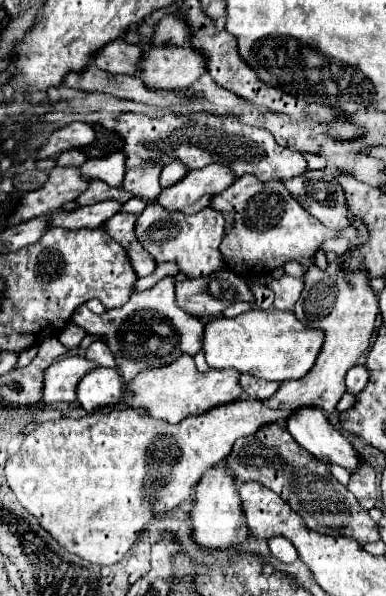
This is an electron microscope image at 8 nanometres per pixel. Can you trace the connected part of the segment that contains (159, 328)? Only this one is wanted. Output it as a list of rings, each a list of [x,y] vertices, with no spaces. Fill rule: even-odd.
[[[173,277],[161,279],[155,287],[143,293],[133,293],[123,307],[109,309],[103,315],[95,315],[85,305],[81,305],[71,315],[71,323],[83,327],[89,335],[101,335],[105,339],[117,359],[117,369],[125,381],[131,381],[139,371],[147,367],[163,367],[183,353],[195,355],[203,347],[201,343],[205,325],[175,305]]]

